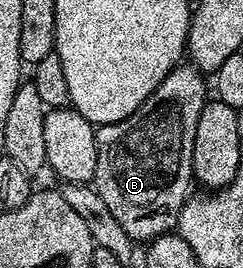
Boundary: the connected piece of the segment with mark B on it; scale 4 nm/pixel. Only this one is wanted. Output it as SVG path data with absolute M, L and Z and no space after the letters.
M180 63L175 66L175 70L169 75L165 75L165 79L157 87L157 91L153 91L153 95L149 95L149 99L145 99L145 103L141 103L141 107L137 107L137 111L131 117L127 117L124 121L118 121L112 125L101 125L96 128L95 138L97 139L97 171L93 188L101 195L101 199L105 199L105 204L109 206L109 212L117 219L117 223L121 223L121 227L125 227L125 235L129 235L132 242L150 243L156 237L160 237L163 233L172 232L178 226L179 216L183 210L189 194L192 192L193 174L193 135L197 135L197 119L201 119L201 111L209 97L209 85L205 82L204 74L200 73L194 65L190 63Z

